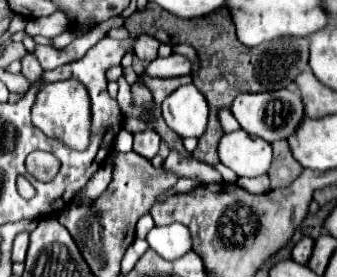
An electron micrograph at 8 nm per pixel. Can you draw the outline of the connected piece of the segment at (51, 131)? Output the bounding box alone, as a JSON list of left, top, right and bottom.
[32,80,90,150]

